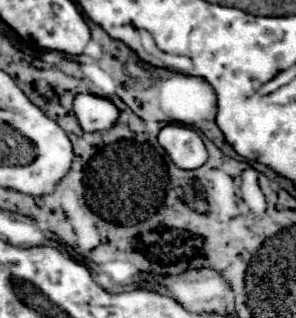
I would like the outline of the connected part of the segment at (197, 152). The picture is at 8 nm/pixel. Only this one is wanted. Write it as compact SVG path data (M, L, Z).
M166 125L160 131L160 145L179 168L193 170L208 159L208 152L200 135L184 125Z

